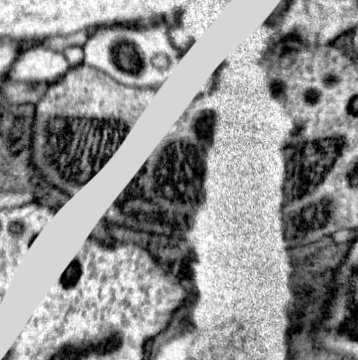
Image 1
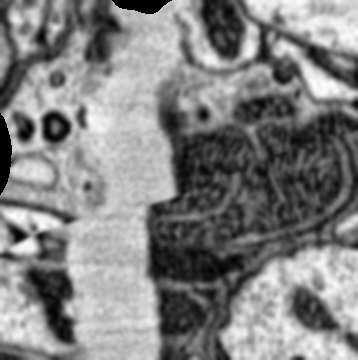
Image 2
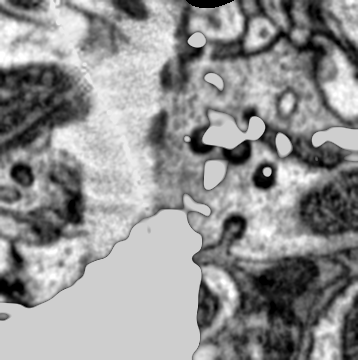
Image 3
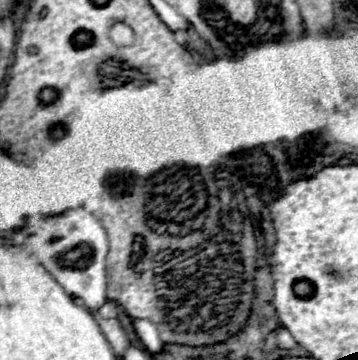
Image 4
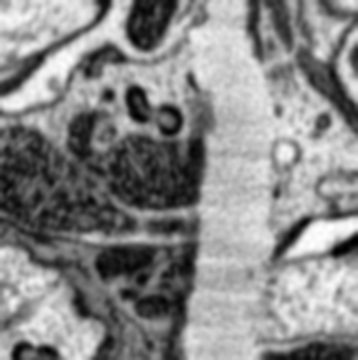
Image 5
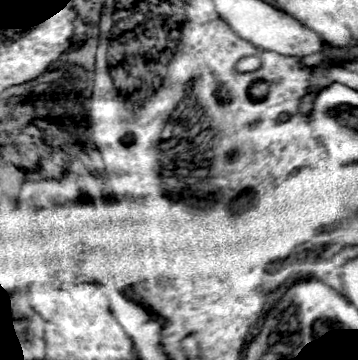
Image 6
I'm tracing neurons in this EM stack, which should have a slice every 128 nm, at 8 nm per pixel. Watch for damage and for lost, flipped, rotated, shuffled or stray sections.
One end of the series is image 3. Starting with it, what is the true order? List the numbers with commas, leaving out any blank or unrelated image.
3, 6, 5, 2, 4, 1

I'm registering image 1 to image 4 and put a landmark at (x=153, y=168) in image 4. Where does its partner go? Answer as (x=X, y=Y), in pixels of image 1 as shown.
(x=210, y=161)

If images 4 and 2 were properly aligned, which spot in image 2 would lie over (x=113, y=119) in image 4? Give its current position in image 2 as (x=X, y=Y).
(x=112, y=132)

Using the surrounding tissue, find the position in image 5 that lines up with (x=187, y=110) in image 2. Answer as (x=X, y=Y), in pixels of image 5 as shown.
(x=184, y=117)

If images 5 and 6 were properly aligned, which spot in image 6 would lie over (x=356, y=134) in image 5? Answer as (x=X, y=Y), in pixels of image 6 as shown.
(x=258, y=342)

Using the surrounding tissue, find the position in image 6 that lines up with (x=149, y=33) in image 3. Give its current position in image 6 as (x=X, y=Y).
(x=341, y=179)

